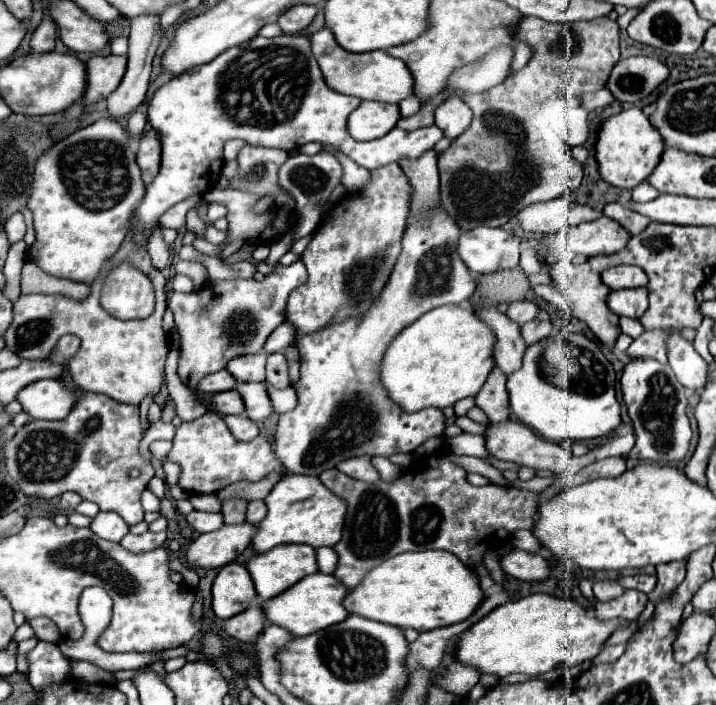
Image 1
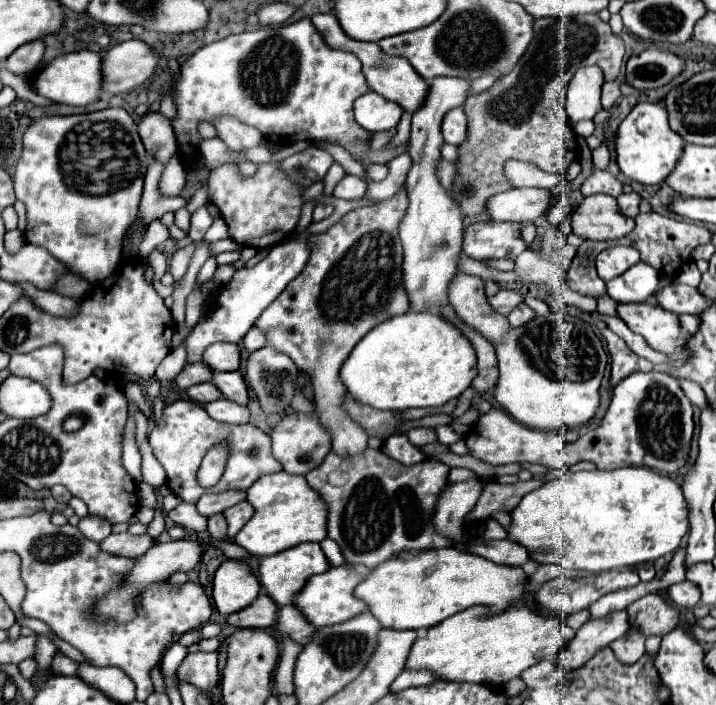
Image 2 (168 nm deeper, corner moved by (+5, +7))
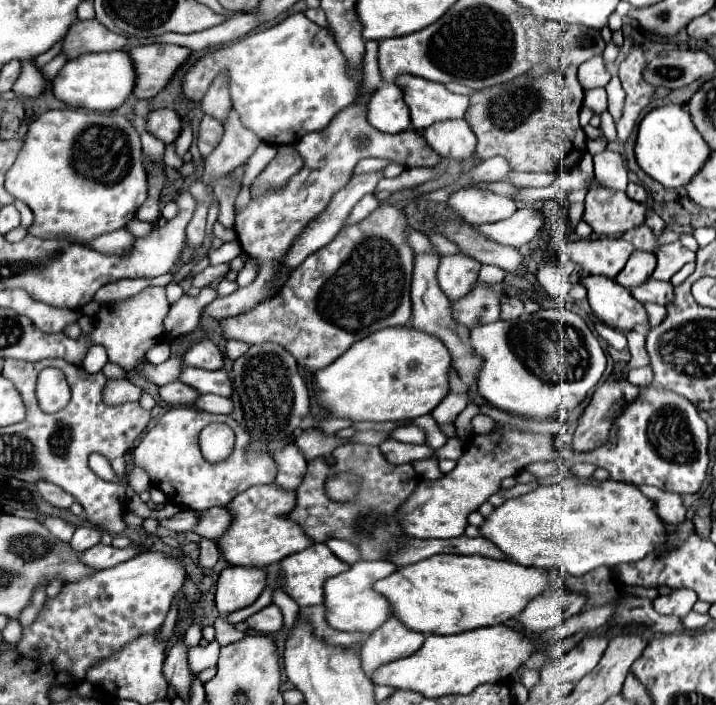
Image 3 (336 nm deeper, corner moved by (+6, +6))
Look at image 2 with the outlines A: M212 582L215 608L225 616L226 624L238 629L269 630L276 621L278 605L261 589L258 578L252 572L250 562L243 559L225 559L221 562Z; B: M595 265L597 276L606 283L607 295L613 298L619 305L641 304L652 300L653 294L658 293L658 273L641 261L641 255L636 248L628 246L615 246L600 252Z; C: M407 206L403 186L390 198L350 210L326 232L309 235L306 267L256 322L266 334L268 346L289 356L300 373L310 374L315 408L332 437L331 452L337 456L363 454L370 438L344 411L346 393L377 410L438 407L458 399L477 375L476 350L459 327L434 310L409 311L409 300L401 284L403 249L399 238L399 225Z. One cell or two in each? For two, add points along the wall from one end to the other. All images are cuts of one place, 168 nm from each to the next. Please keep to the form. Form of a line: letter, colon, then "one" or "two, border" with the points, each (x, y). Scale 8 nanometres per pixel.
A: two, border (262, 590), (251, 603), (225, 617)
B: two, border (640, 260), (621, 275), (610, 279), (606, 283)
C: two, border (408, 311), (392, 315), (377, 323), (355, 344), (339, 369), (340, 380), (347, 392)

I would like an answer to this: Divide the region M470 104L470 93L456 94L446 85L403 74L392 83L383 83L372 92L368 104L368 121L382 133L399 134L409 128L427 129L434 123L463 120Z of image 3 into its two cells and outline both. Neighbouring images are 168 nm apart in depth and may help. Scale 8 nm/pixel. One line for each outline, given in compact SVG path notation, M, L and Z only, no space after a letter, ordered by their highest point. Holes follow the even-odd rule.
M403 74L395 82L403 90L412 128L427 129L434 123L463 120L470 104L470 93L456 94L446 85Z
M394 82L383 83L372 92L367 118L382 133L399 134L412 128L410 110L403 90Z

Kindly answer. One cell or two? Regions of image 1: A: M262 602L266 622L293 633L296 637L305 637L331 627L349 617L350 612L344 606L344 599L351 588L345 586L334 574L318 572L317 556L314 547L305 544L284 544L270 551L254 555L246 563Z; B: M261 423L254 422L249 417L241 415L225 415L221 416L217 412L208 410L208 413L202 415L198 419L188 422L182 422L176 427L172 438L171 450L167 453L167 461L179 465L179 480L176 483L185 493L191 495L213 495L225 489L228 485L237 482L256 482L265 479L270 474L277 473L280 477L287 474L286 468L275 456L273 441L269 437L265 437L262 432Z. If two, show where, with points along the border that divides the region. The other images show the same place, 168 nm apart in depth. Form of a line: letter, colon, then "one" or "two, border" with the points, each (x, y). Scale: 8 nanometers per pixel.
A: two, border (317, 572), (308, 574), (279, 594), (262, 602)
B: two, border (223, 416), (224, 424), (238, 440), (251, 440), (262, 432)

